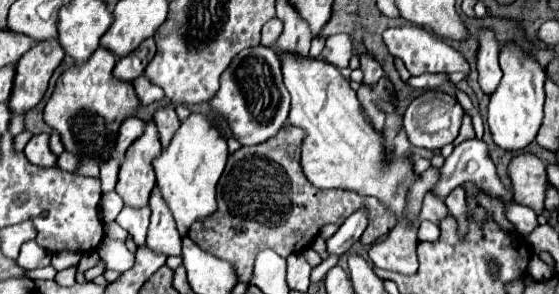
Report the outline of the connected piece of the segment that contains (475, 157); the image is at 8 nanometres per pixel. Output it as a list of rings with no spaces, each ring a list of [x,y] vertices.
[[[469,138],[455,146],[453,154],[441,166],[441,176],[433,192],[445,198],[453,188],[461,186],[463,182],[473,182],[477,188],[489,192],[491,196],[513,202],[511,190],[507,190],[497,176],[487,144],[479,138]]]

